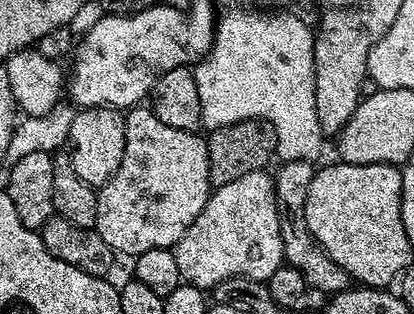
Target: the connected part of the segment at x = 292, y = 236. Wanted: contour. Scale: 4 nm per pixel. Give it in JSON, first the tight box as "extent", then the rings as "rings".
{"extent":[274,160,352,296],"rings":[[[293,160],[292,162],[284,162],[278,167],[279,171],[274,171],[275,179],[275,199],[279,202],[279,223],[281,224],[281,236],[283,237],[283,253],[286,255],[286,265],[292,266],[297,272],[301,272],[303,279],[307,281],[308,287],[312,291],[320,290],[323,296],[339,294],[342,290],[348,289],[352,285],[352,278],[345,272],[343,268],[337,264],[333,264],[333,260],[329,255],[317,252],[315,239],[310,236],[302,236],[299,238],[299,230],[304,229],[303,225],[303,209],[305,208],[305,196],[309,196],[309,184],[313,180],[316,167],[305,160]]]}

